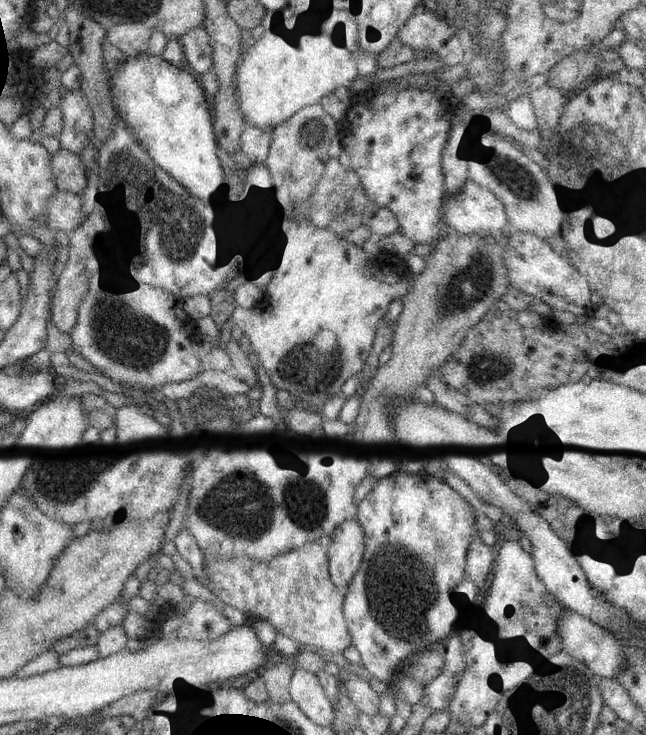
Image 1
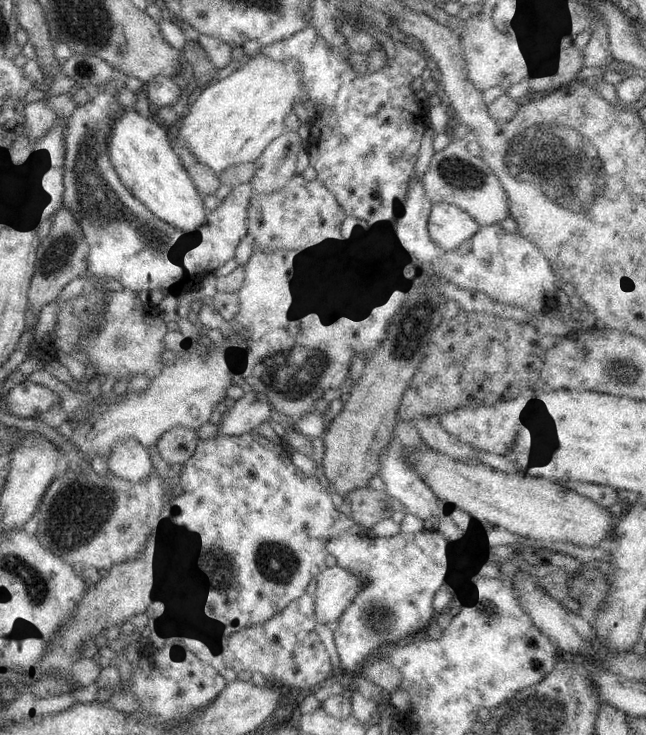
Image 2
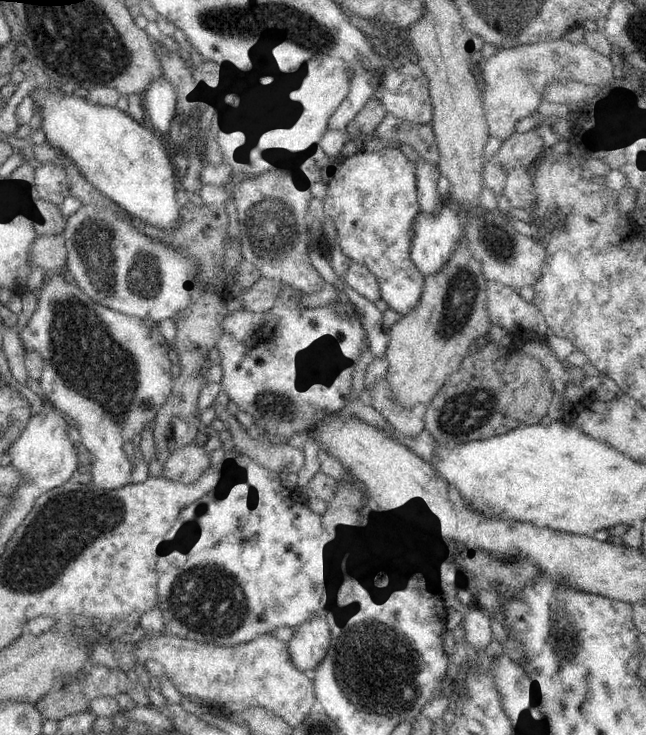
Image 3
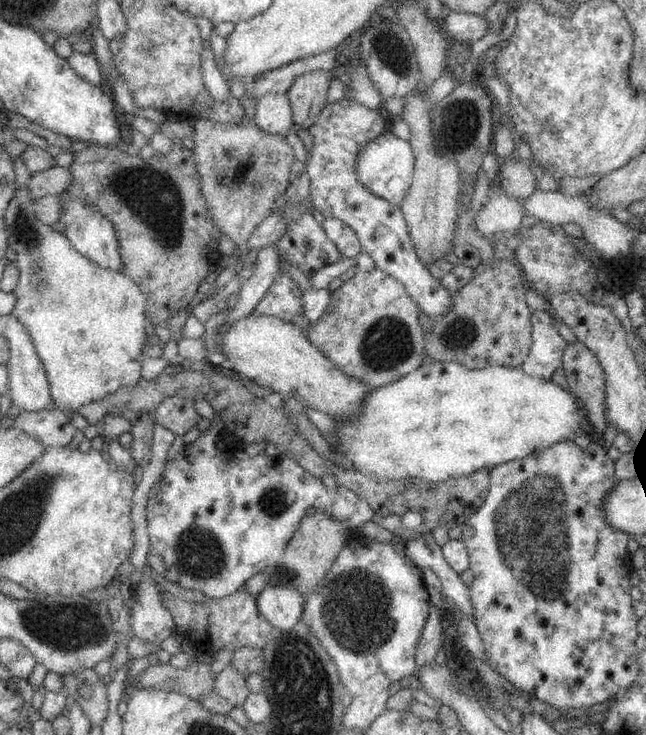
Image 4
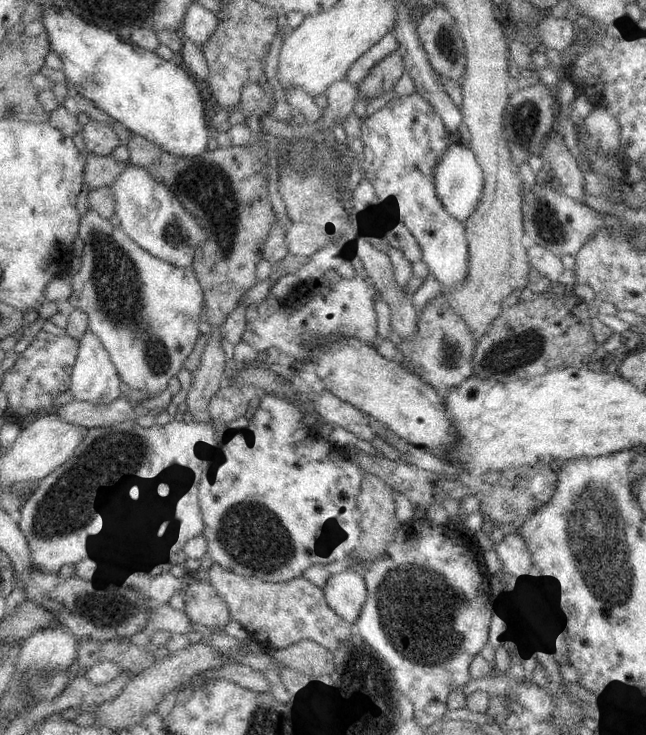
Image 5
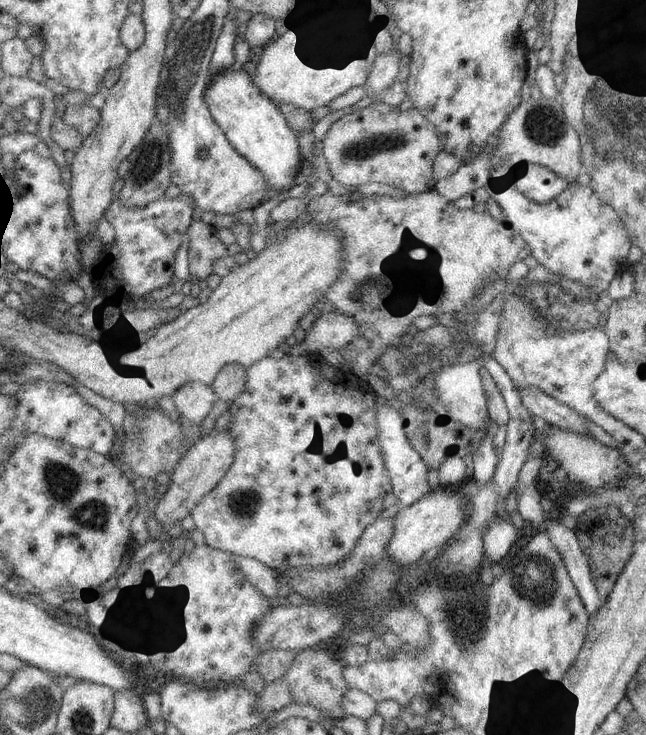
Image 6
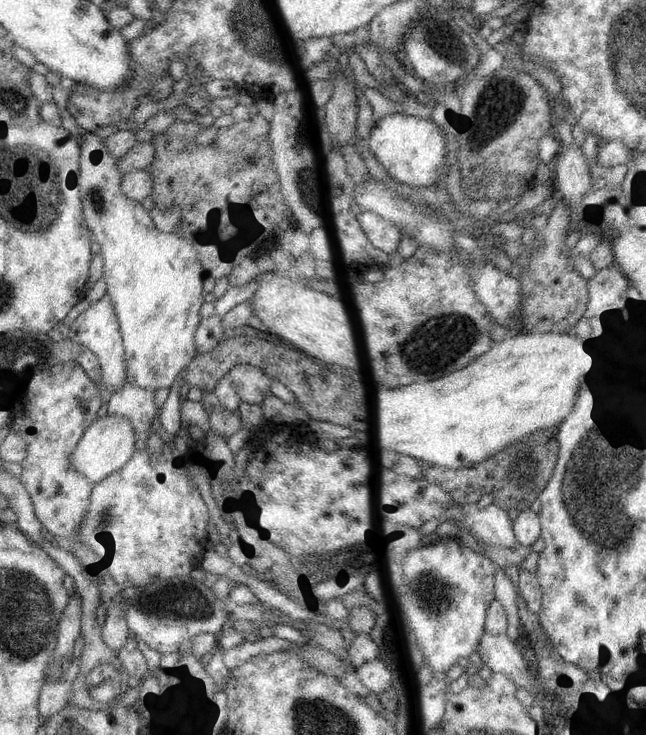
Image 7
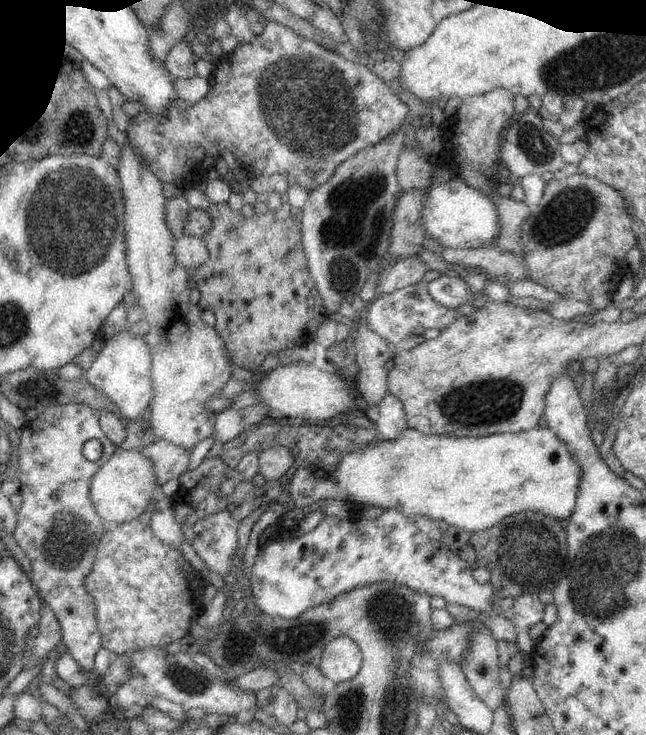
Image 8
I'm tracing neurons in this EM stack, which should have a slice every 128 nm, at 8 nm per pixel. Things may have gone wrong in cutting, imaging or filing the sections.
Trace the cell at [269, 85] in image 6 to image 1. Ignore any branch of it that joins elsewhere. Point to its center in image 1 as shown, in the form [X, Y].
[297, 62]

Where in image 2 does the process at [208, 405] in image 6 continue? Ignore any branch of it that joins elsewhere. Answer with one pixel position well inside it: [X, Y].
[129, 460]

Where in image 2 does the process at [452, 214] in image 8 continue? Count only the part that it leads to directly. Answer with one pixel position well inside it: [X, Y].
[450, 226]

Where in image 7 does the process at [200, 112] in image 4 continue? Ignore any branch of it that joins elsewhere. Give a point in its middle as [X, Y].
[247, 27]

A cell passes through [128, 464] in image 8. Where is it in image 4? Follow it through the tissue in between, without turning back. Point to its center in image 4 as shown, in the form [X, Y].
[0, 458]

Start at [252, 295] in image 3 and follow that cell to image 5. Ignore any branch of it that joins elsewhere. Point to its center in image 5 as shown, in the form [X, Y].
[301, 240]

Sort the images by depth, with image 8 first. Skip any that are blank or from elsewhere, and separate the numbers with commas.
8, 7, 4, 5, 3, 1, 2, 6

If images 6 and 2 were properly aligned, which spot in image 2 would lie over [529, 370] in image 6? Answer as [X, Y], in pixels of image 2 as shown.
[459, 430]

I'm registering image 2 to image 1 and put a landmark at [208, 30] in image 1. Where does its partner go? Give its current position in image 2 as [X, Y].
[165, 73]

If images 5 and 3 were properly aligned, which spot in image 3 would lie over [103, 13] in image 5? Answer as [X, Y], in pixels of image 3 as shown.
[68, 68]

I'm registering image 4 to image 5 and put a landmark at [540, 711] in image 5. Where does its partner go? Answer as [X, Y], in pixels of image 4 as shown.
[479, 707]

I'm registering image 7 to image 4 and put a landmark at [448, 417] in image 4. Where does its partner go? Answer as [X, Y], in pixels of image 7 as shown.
[513, 388]

